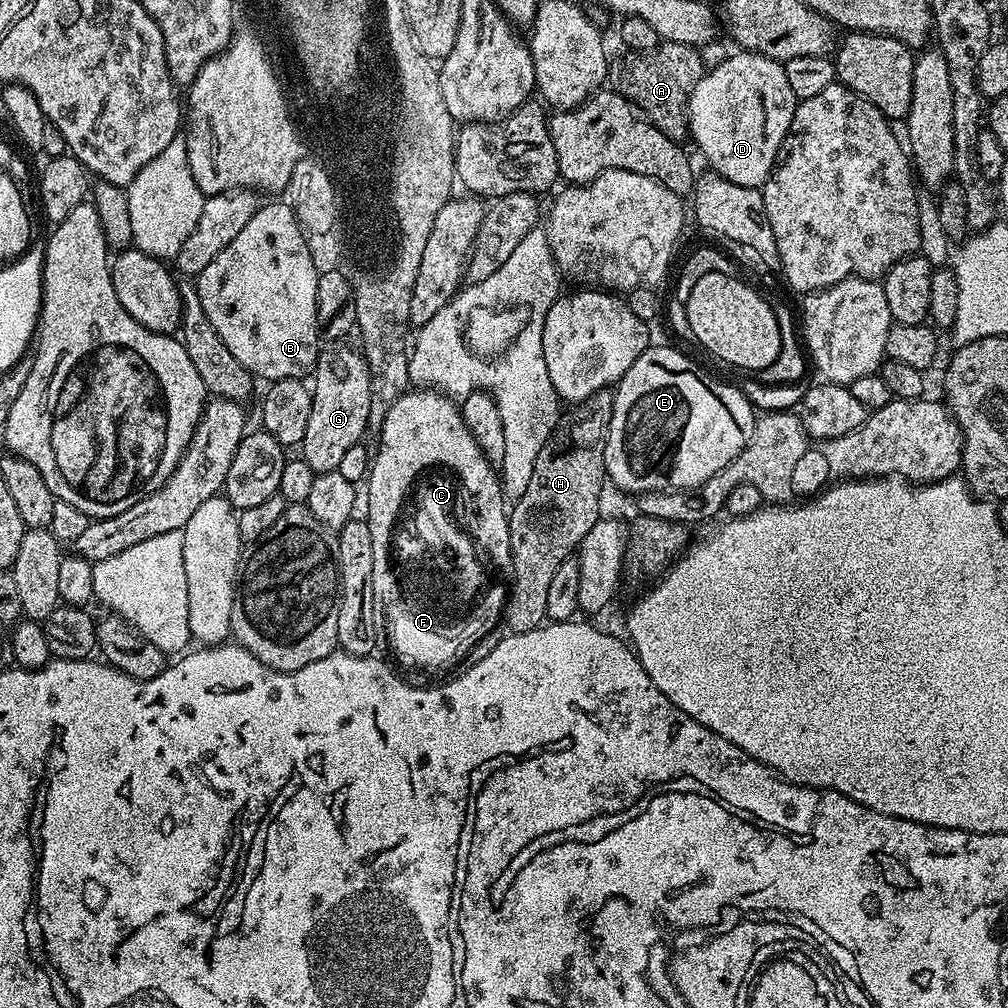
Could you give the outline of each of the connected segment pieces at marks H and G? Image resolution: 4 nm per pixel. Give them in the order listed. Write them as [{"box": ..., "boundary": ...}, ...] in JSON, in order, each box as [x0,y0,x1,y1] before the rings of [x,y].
[{"box":[502,389,615,632],"boundary":[[[611,389],[596,391],[590,398],[577,403],[570,412],[565,411],[557,423],[558,428],[553,432],[548,442],[541,443],[541,449],[534,461],[534,470],[531,471],[530,482],[526,488],[519,492],[515,497],[516,505],[511,505],[508,517],[508,533],[510,534],[510,554],[512,555],[512,578],[508,590],[508,598],[504,601],[504,611],[502,613],[503,623],[508,623],[507,631],[513,632],[529,632],[535,628],[541,627],[546,620],[546,598],[550,591],[550,582],[554,579],[554,573],[558,571],[558,566],[562,566],[562,562],[569,559],[579,549],[582,538],[586,538],[586,534],[590,534],[590,530],[602,518],[600,512],[600,491],[603,490],[604,484],[606,488],[606,477],[604,474],[604,445],[603,442],[608,434],[608,422],[613,418],[613,398],[615,393]]]},{"box":[299,348,372,472],"boundary":[[[340,348],[337,352],[325,351],[316,362],[314,377],[316,386],[311,389],[312,409],[310,418],[306,425],[305,436],[299,443],[302,452],[302,459],[310,470],[315,472],[335,472],[338,462],[350,451],[350,446],[361,443],[365,439],[364,432],[369,431],[368,419],[370,418],[370,402],[372,391],[370,390],[371,370],[368,361],[364,359],[363,351],[352,348]]]}]

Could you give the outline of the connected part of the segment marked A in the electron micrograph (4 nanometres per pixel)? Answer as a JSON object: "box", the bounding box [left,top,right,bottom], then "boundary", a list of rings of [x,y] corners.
{"box":[615,40,706,142],"boundary":[[[666,40],[657,44],[654,50],[629,57],[616,76],[615,87],[650,123],[658,126],[662,134],[677,142],[683,141],[688,136],[688,96],[706,71],[701,49]]]}

